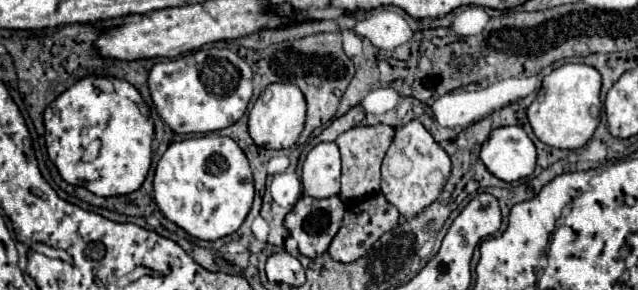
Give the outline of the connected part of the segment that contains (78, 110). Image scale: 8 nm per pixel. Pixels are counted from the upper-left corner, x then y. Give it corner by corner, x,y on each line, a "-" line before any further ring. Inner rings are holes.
89,76
89,78
75,82
69,90
65,90
59,98
55,98
47,106
47,110
45,110
45,130
47,130
45,132
47,154
49,154
51,162
57,166
63,180
73,184
73,186
83,186
97,196
121,196
121,194
131,194
131,192
139,190
139,186
143,184
143,180
145,180
145,176
151,168
153,122
143,112
141,94
127,80
-
95,138
99,138
103,142
103,148
93,162
83,164
81,156

